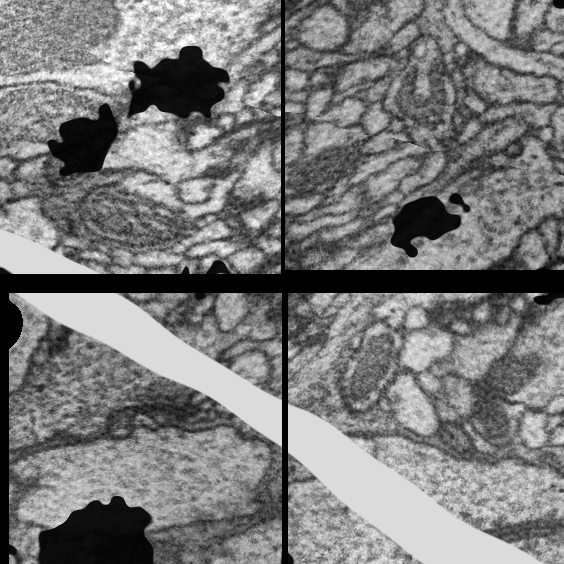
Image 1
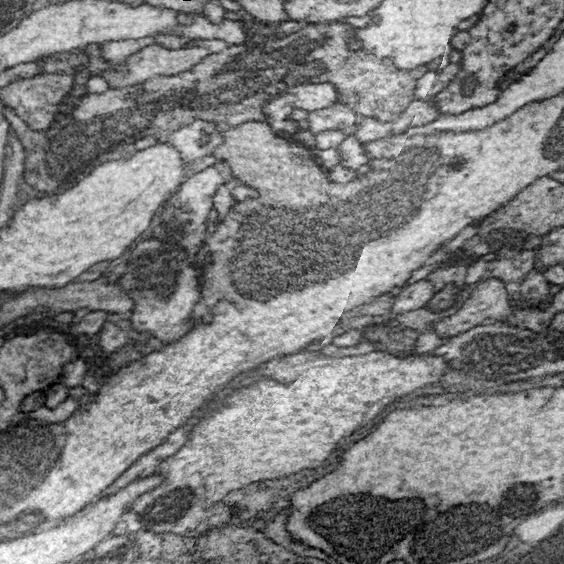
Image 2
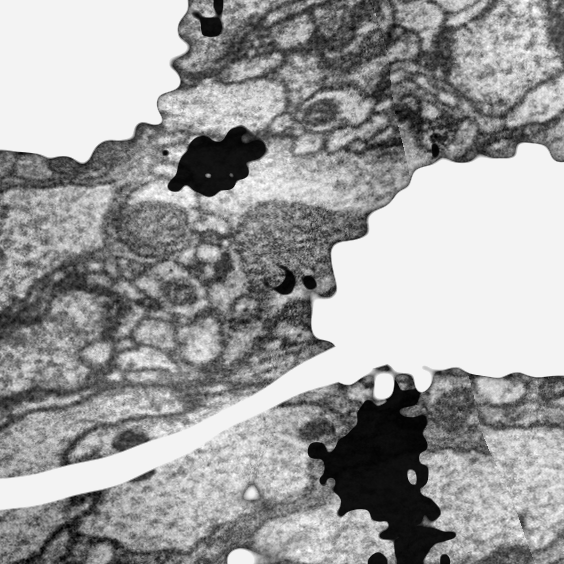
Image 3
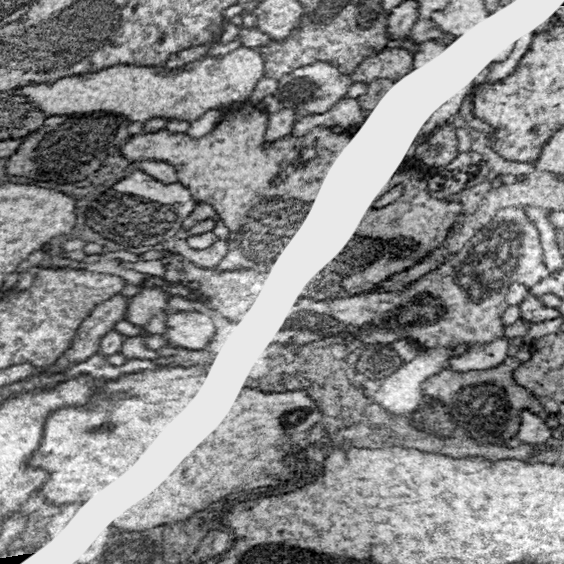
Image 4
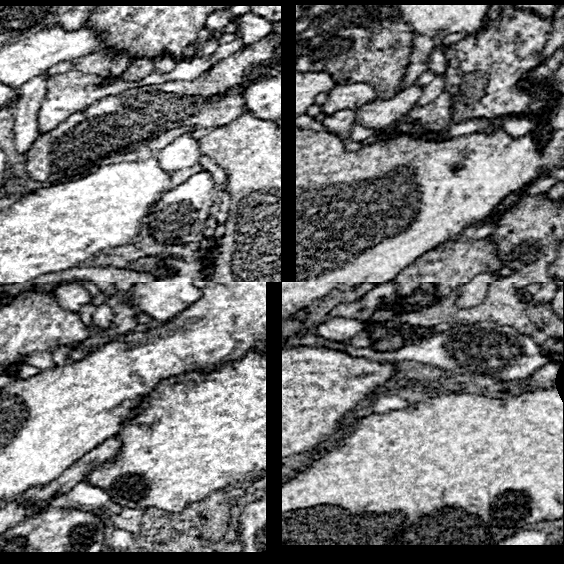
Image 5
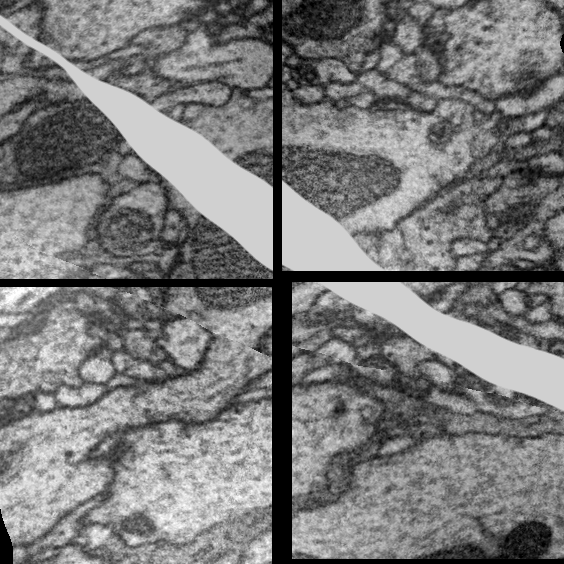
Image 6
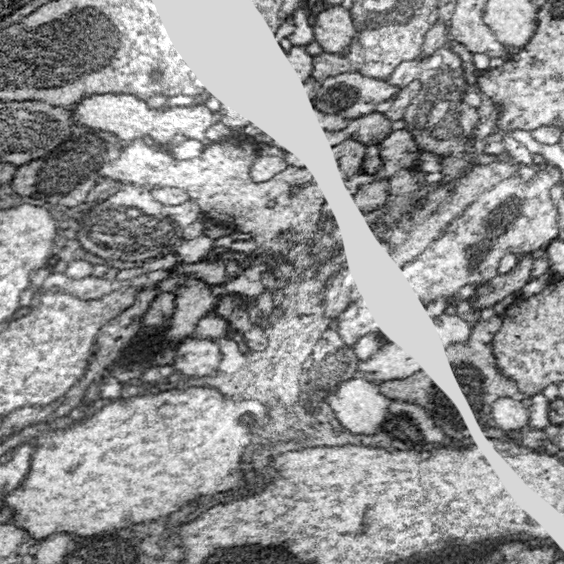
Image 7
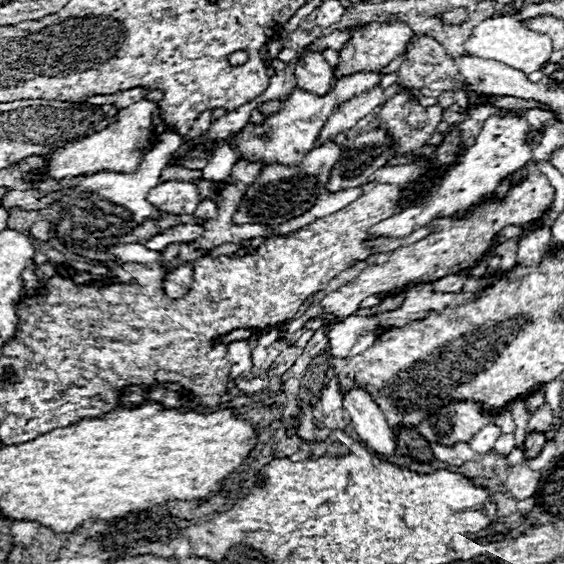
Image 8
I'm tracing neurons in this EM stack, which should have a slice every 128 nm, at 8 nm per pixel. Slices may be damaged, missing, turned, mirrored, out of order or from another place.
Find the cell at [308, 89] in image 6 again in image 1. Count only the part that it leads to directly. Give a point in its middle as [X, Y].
[290, 141]

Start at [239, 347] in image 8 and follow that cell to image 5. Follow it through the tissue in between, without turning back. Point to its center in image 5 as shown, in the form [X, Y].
[165, 288]

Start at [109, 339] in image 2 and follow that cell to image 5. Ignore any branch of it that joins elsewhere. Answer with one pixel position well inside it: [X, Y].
[104, 317]

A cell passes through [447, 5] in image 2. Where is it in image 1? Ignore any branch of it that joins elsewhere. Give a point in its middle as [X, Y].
[493, 11]

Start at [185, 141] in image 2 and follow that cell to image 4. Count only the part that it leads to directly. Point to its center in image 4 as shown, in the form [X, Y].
[161, 171]

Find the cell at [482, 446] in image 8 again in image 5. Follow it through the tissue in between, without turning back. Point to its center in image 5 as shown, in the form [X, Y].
[482, 349]

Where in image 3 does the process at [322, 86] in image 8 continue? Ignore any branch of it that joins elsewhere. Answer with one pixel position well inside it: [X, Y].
[297, 33]

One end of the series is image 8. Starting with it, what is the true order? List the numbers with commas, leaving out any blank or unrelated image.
8, 1, 7, 4, 3, 6, 5, 2

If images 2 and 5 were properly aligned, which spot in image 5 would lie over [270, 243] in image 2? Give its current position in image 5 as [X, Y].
[273, 229]

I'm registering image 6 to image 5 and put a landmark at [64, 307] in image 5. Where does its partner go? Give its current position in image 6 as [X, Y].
[83, 335]

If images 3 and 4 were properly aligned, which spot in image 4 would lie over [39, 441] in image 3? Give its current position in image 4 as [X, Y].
[19, 421]

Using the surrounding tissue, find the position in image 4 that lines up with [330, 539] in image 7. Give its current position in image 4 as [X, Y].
[345, 546]

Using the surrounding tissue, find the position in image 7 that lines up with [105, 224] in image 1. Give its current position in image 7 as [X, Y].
[87, 243]

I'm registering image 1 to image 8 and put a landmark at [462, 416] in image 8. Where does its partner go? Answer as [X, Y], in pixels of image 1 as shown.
[513, 429]

